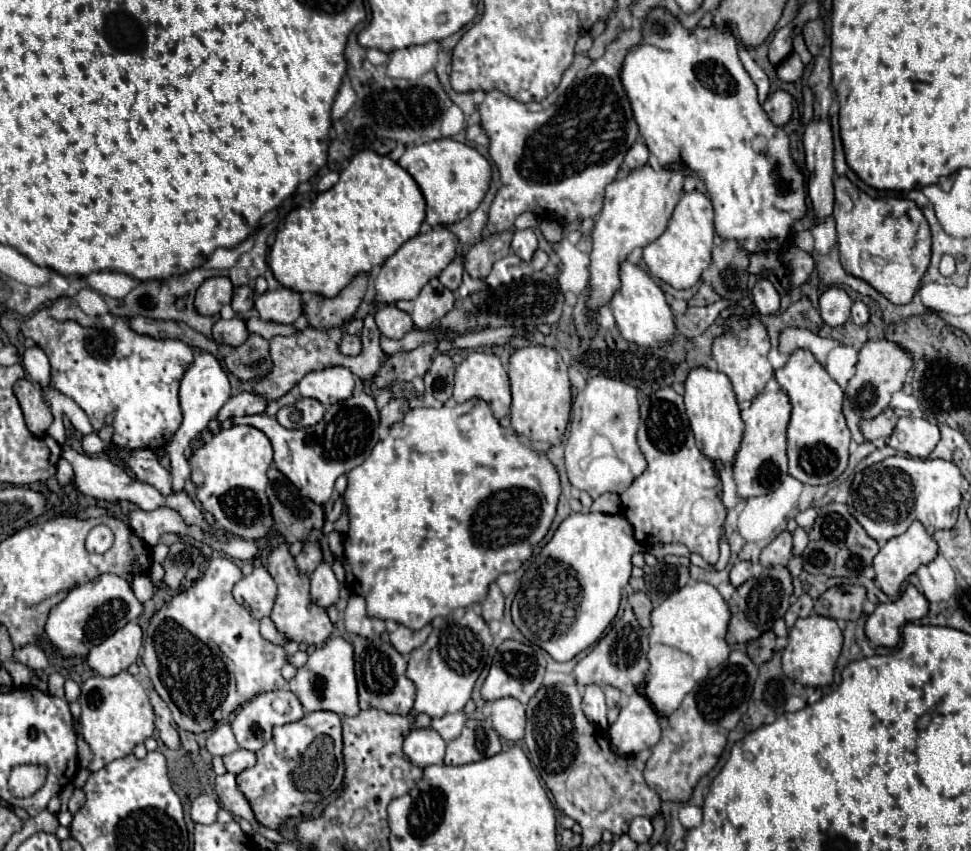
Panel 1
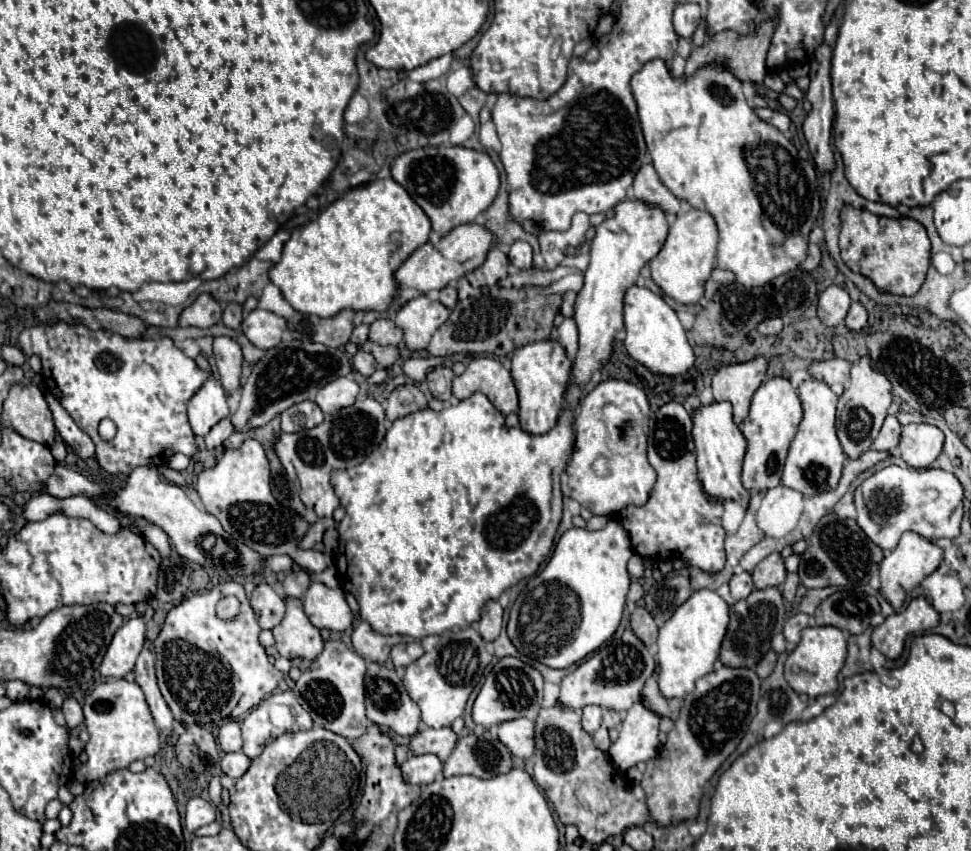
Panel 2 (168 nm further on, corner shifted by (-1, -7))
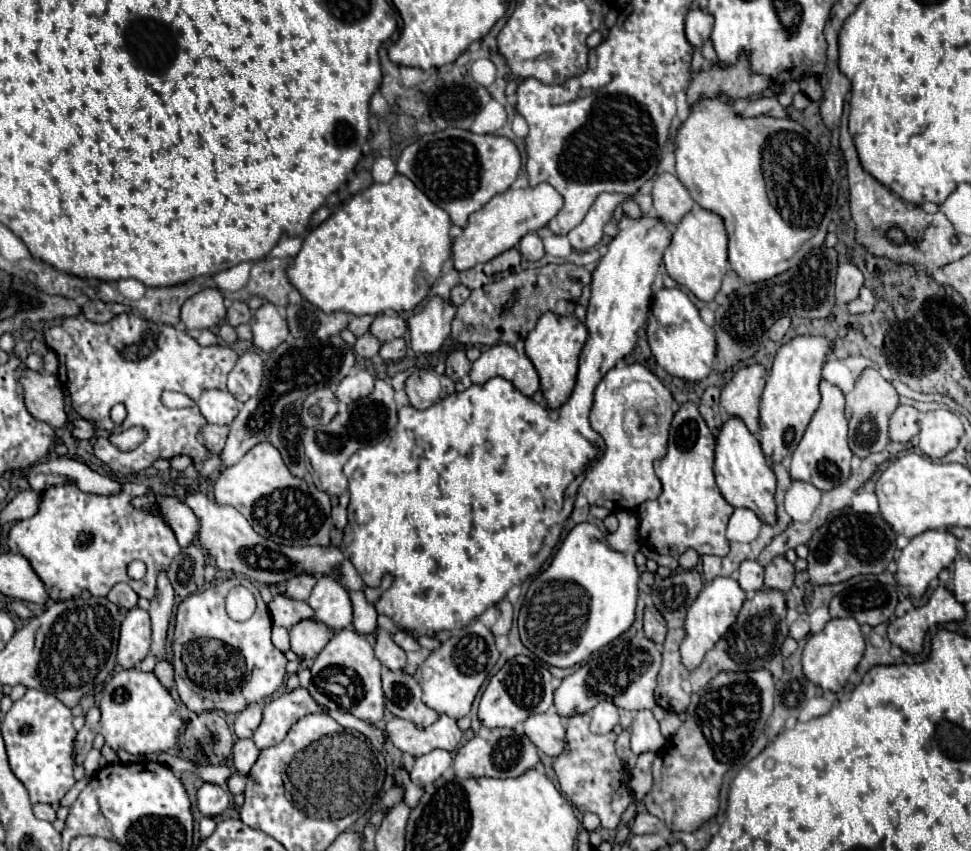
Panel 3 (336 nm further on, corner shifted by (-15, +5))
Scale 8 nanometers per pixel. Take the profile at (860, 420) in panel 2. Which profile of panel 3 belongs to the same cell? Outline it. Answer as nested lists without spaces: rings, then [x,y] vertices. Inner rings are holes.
[[[868,367],[858,377],[854,389],[846,393],[846,419],[848,419],[848,443],[854,455],[866,457],[870,453],[882,451],[888,445],[888,421],[898,407],[898,393],[894,385],[880,375],[878,369]]]

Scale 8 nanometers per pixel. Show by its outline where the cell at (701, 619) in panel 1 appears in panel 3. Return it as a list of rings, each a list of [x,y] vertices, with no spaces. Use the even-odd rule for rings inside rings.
[[[716,577],[714,581],[704,585],[698,599],[688,607],[688,613],[684,619],[686,635],[680,643],[680,655],[682,655],[682,665],[688,671],[696,669],[702,663],[704,653],[708,653],[708,649],[712,649],[712,645],[716,645],[716,641],[730,629],[730,625],[738,617],[738,611],[740,611],[744,599],[746,599],[746,595],[740,589],[738,581],[734,581],[730,577]]]

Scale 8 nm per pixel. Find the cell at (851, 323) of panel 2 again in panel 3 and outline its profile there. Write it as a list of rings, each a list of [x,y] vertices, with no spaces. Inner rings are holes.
[[[866,287],[860,289],[858,299],[854,299],[854,301],[848,303],[848,311],[854,313],[854,315],[858,315],[858,313],[870,313],[874,307],[876,307],[876,299],[874,299],[872,291],[866,289]]]

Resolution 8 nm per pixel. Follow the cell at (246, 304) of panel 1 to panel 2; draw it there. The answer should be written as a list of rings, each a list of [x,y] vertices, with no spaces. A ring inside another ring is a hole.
[[[228,303],[224,313],[222,313],[222,323],[230,329],[238,329],[242,323],[242,305],[238,303]]]

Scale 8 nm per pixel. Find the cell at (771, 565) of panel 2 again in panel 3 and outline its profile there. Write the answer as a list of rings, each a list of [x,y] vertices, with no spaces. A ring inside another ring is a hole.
[[[774,557],[768,565],[766,565],[766,577],[764,583],[768,589],[780,589],[780,591],[788,591],[794,583],[794,575],[796,569],[794,565],[784,557]]]

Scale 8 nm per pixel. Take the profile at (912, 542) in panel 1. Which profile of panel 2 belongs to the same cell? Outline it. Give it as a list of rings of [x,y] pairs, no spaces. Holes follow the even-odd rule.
[[[904,533],[898,547],[894,551],[890,551],[884,561],[880,563],[880,579],[882,579],[882,587],[880,587],[880,593],[884,595],[884,599],[890,601],[890,605],[898,611],[902,605],[904,605],[904,599],[906,595],[918,587],[922,583],[922,579],[930,573],[934,573],[942,561],[942,555],[944,551],[940,547],[936,547],[932,541],[920,537],[918,533]]]

